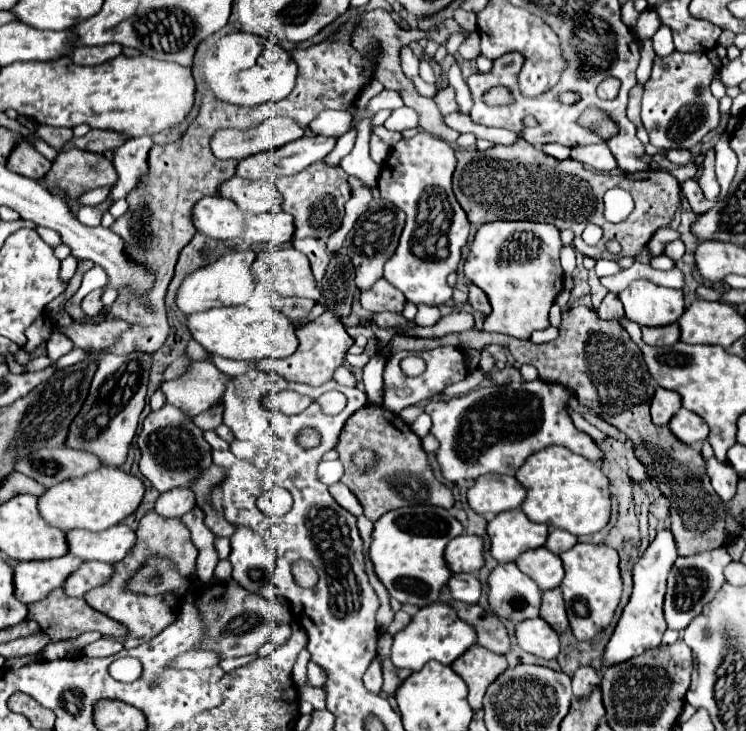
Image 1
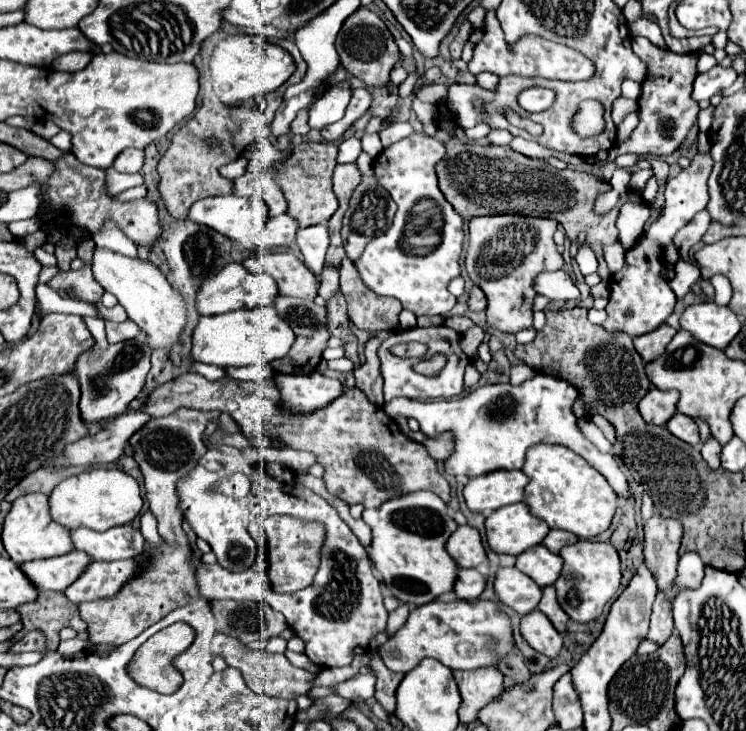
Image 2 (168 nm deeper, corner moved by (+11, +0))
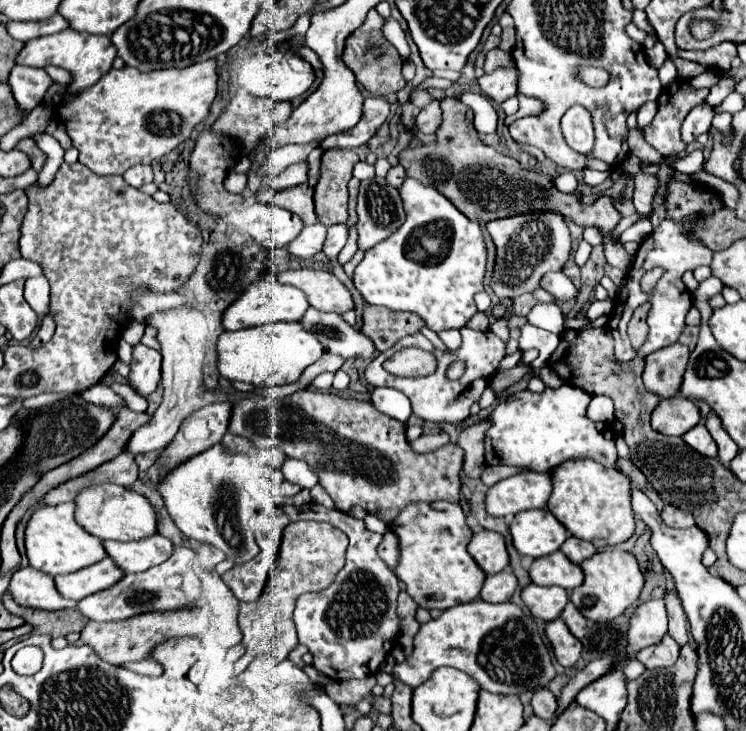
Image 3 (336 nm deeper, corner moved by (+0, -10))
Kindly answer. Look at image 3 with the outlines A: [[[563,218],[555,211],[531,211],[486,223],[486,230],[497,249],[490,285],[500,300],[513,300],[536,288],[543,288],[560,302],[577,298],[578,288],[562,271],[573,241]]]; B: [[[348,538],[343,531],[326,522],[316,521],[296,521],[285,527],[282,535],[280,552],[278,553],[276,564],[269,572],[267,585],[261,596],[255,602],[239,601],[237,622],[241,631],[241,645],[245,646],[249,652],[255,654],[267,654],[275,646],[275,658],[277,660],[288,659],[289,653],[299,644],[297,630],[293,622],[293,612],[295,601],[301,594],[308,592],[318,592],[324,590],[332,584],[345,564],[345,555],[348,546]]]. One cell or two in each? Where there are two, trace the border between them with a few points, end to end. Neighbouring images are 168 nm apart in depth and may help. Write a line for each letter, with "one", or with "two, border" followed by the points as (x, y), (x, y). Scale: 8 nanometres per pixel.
A: two, border (561, 271), (549, 271), (539, 281), (540, 287)
B: one

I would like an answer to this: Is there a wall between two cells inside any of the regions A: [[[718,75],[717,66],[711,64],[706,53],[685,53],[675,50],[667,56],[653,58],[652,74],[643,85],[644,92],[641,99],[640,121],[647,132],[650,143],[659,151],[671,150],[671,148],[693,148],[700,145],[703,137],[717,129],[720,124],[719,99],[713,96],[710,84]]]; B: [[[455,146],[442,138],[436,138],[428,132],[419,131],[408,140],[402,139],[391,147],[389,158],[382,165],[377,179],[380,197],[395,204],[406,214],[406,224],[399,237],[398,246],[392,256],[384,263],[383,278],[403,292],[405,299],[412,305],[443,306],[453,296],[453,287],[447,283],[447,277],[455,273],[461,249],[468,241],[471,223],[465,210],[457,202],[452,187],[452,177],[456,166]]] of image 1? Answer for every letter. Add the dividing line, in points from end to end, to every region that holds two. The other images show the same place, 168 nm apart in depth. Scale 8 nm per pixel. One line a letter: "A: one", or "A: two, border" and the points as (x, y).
A: one
B: one

